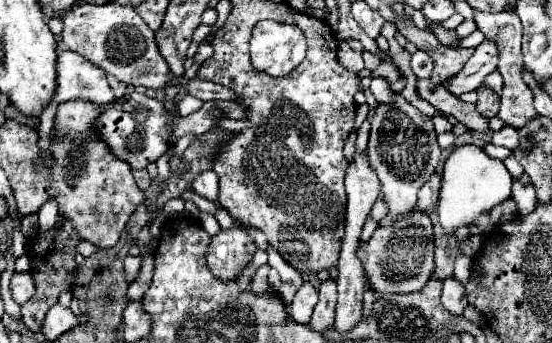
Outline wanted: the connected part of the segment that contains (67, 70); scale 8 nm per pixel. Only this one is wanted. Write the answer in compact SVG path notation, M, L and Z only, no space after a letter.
M64 50L58 54L58 86L54 90L54 96L50 100L50 104L42 110L40 114L40 140L38 141L38 147L40 148L40 155L44 158L45 165L48 169L52 167L52 160L50 156L50 142L51 135L54 134L53 121L56 113L56 108L60 102L66 102L66 100L74 100L74 98L86 98L90 102L96 102L96 104L110 104L114 102L114 94L112 94L112 88L108 86L108 80L106 80L106 72L102 72L98 66L90 64L84 56L80 54L74 54L70 50Z

